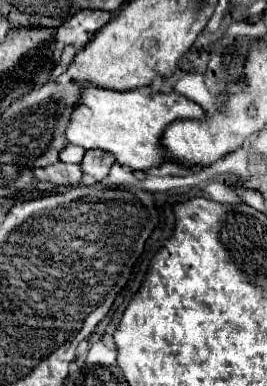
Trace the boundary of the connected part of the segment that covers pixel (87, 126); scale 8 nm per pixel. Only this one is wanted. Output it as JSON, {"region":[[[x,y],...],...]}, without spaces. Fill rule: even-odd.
{"region":[[[84,84],[80,102],[74,106],[70,124],[66,128],[66,142],[90,148],[102,148],[116,156],[118,164],[130,166],[132,170],[146,170],[158,166],[164,160],[164,150],[160,146],[160,134],[172,120],[180,118],[204,118],[206,112],[182,94],[158,92],[150,86],[134,88],[128,92],[114,92],[108,88],[98,88],[94,84]]]}

